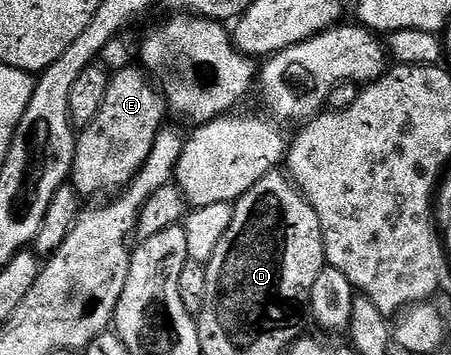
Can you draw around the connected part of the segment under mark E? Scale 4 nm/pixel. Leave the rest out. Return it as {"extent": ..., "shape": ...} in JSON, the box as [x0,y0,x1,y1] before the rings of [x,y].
{"extent":[70,69,165,199],"shape":[[[143,69],[118,70],[109,77],[106,100],[102,100],[98,116],[79,131],[76,140],[70,182],[81,199],[96,198],[99,194],[115,196],[127,190],[154,148],[156,137],[165,125],[164,114],[164,95]]]}

